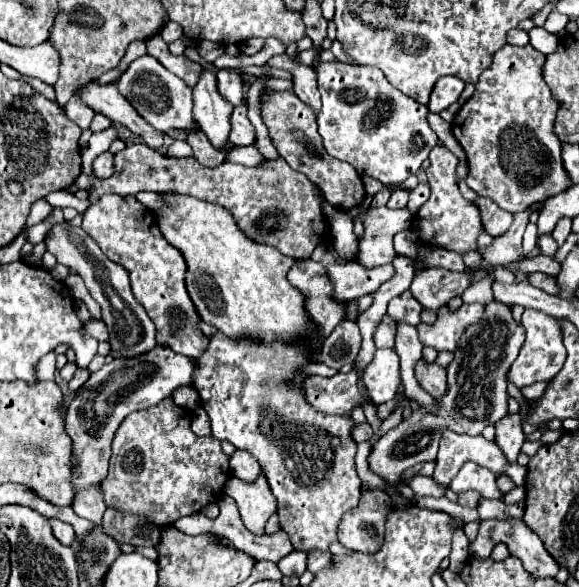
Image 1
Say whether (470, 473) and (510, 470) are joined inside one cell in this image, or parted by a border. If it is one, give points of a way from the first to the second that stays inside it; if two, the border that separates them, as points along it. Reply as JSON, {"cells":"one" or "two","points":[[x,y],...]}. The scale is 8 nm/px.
{"cells":"two","points":[[448,487],[451,480],[456,477],[458,471],[462,468],[462,465],[467,462],[477,463],[492,471],[497,477]]}

